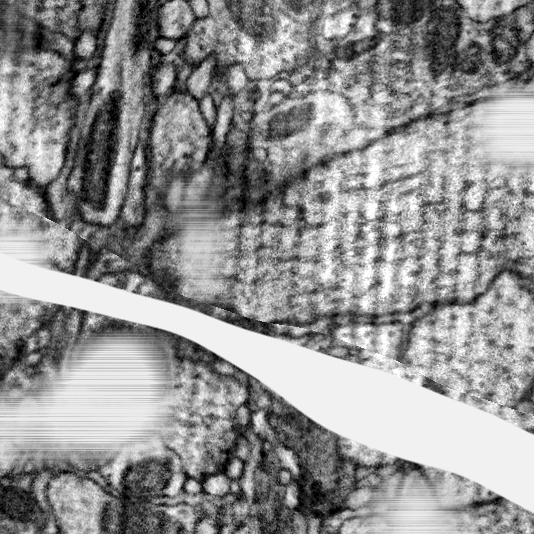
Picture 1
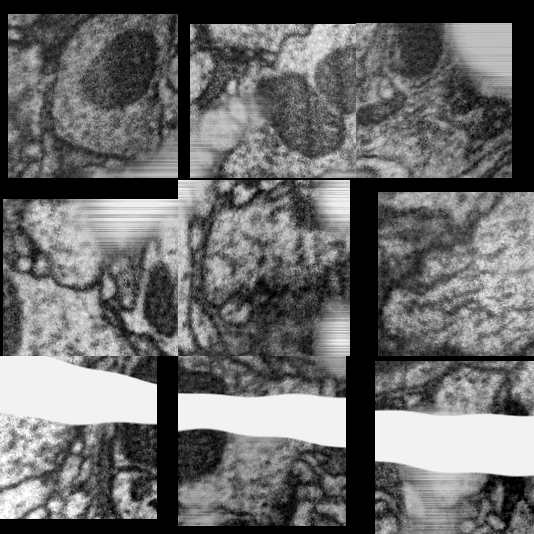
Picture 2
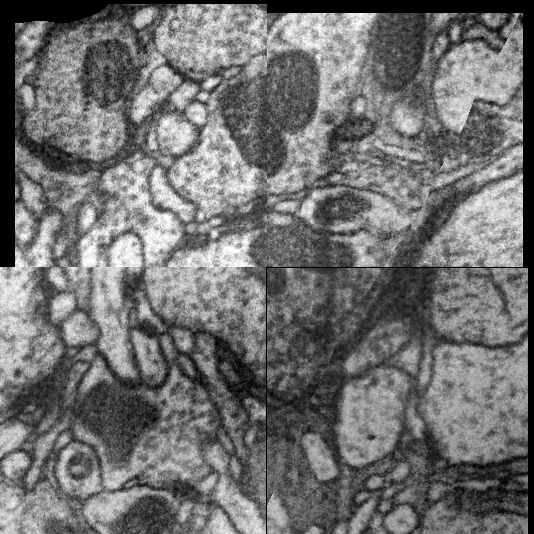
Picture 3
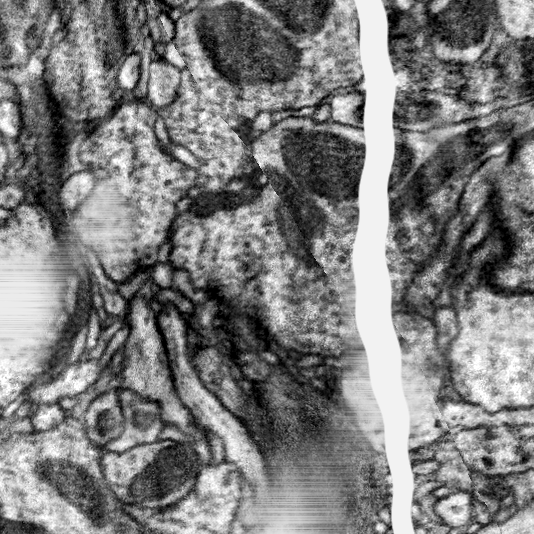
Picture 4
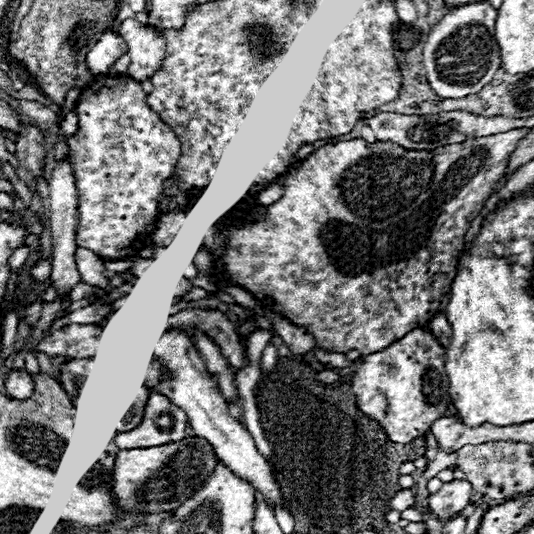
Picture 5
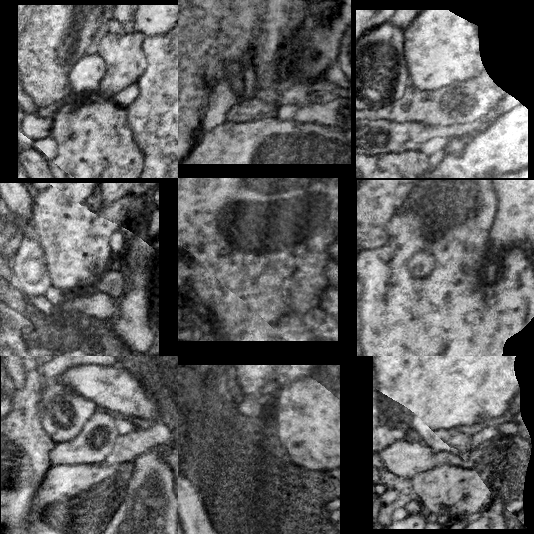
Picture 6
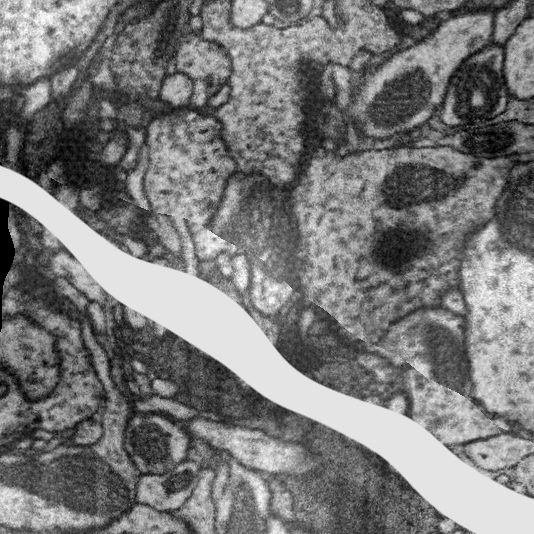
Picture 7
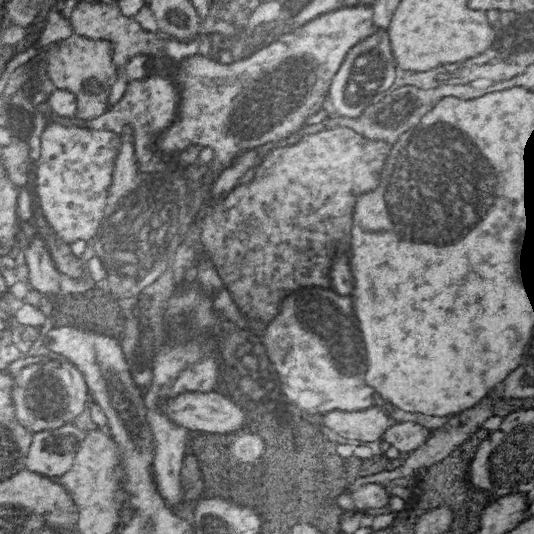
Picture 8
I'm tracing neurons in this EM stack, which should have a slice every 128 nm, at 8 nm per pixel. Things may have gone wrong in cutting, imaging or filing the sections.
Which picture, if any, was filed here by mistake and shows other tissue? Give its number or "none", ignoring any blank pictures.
none

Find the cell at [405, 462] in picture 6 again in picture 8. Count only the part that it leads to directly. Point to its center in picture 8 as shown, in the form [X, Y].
[368, 426]

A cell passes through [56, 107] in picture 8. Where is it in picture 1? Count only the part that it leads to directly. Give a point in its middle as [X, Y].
[115, 111]

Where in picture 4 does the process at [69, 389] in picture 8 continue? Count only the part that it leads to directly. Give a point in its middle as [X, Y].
[104, 421]

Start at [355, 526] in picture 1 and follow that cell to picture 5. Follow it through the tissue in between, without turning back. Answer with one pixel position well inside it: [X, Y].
[453, 499]

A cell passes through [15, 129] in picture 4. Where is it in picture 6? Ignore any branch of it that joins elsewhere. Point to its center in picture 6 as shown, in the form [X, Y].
[13, 191]

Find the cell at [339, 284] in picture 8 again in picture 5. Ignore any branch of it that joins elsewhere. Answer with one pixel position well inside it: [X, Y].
[440, 328]

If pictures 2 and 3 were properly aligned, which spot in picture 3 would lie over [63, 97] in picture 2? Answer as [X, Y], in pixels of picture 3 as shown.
[33, 93]

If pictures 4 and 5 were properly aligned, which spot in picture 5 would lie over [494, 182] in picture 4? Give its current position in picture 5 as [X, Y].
[493, 200]

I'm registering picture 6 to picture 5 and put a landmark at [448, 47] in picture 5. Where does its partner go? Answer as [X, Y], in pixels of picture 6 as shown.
[360, 56]

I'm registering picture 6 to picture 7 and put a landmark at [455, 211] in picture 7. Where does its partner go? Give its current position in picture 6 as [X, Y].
[328, 187]

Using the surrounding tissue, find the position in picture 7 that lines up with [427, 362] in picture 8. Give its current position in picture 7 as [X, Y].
[525, 370]

